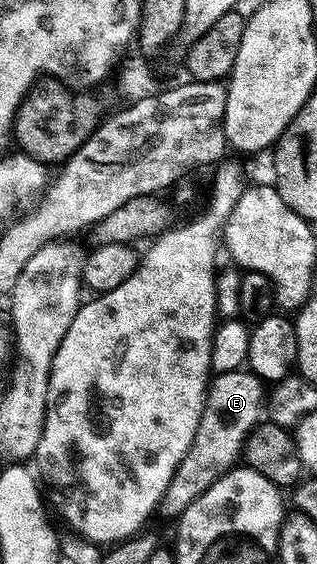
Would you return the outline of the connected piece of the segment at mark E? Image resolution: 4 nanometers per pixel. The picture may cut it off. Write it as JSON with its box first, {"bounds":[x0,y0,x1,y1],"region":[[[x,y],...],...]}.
{"bounds":[164,370,268,518],"region":[[[249,370],[219,372],[209,381],[206,390],[206,405],[202,411],[200,426],[196,426],[196,438],[192,442],[192,446],[188,446],[188,454],[184,454],[176,474],[172,474],[172,482],[168,486],[164,497],[164,509],[166,508],[166,512],[171,518],[181,516],[182,511],[193,500],[200,498],[200,494],[204,494],[204,490],[208,490],[208,486],[212,486],[212,482],[216,482],[224,473],[229,472],[231,468],[239,463],[247,438],[250,437],[251,432],[258,427],[263,419],[264,401],[267,396],[268,392],[263,381],[259,380]]]}

